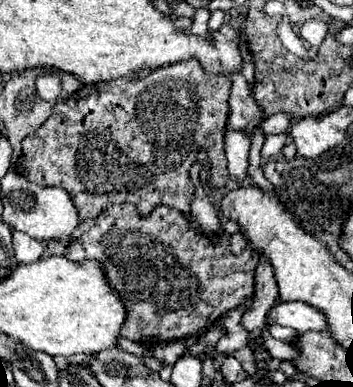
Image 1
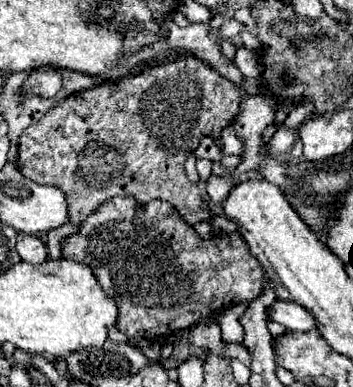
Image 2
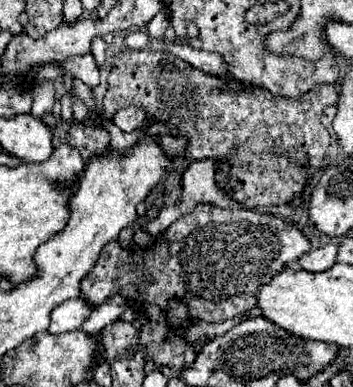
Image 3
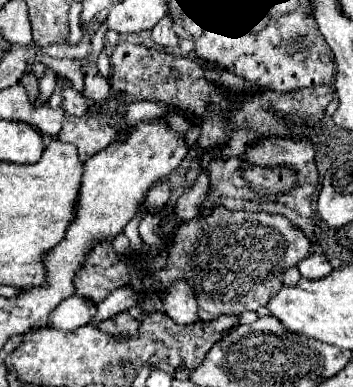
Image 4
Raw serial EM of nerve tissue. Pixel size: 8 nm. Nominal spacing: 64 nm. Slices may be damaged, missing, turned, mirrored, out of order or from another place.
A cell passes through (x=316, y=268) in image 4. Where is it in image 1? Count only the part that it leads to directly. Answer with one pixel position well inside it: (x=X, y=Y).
(x=28, y=250)

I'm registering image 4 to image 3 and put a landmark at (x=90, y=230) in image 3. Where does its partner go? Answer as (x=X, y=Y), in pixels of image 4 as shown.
(x=87, y=232)

